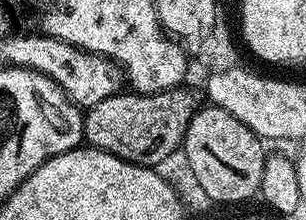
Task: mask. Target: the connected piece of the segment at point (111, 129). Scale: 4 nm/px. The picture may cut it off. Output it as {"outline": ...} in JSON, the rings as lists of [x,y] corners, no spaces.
{"outline":[[[183,90],[158,91],[155,95],[113,94],[86,112],[83,138],[98,151],[107,151],[130,163],[140,163],[142,167],[160,165],[180,150],[189,121],[197,110],[194,97]]]}

